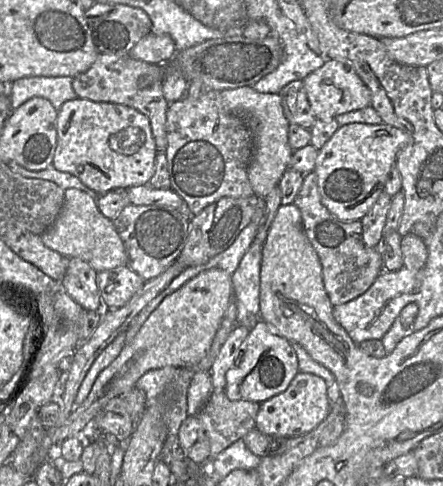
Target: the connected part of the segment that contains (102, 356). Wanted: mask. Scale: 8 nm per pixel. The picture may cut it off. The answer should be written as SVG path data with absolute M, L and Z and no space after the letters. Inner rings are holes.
M125 331L118 334L95 358L78 388L72 410L77 409L84 402L100 372L119 355L124 346Z

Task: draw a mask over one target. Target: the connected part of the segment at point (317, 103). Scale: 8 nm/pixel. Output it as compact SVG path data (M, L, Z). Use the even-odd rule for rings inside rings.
M327 59L303 80L309 105L316 119L331 121L337 115L371 105L371 92L362 79L342 62Z

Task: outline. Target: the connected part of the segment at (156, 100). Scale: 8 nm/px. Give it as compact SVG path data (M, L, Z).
M99 54L92 66L85 72L75 76L72 87L77 97L95 102L110 102L132 107L144 114L150 123L157 152L165 152L167 146L166 112L169 103L163 95L164 67L168 64L154 65L137 60L129 55Z

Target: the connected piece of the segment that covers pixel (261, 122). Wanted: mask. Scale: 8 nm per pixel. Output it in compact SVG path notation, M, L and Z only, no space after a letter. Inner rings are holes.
M252 87L225 89L218 92L219 105L228 112L244 116L253 122L254 148L248 165L248 179L254 194L264 199L279 185L283 174L289 169L293 153L288 141L289 121L287 120L279 94L261 93Z

